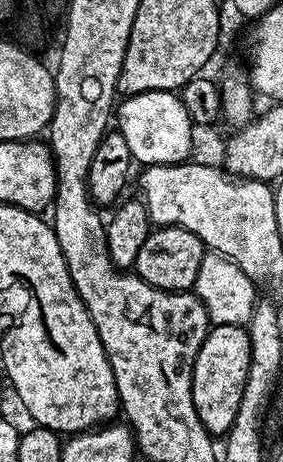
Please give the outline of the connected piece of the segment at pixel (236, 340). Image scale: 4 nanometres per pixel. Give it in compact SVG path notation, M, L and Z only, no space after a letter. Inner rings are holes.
M212 324L201 343L201 351L197 351L197 359L193 363L193 407L197 407L197 415L201 423L212 435L225 435L233 427L233 419L237 419L237 407L241 407L241 391L245 391L245 379L249 375L249 335L241 325Z

